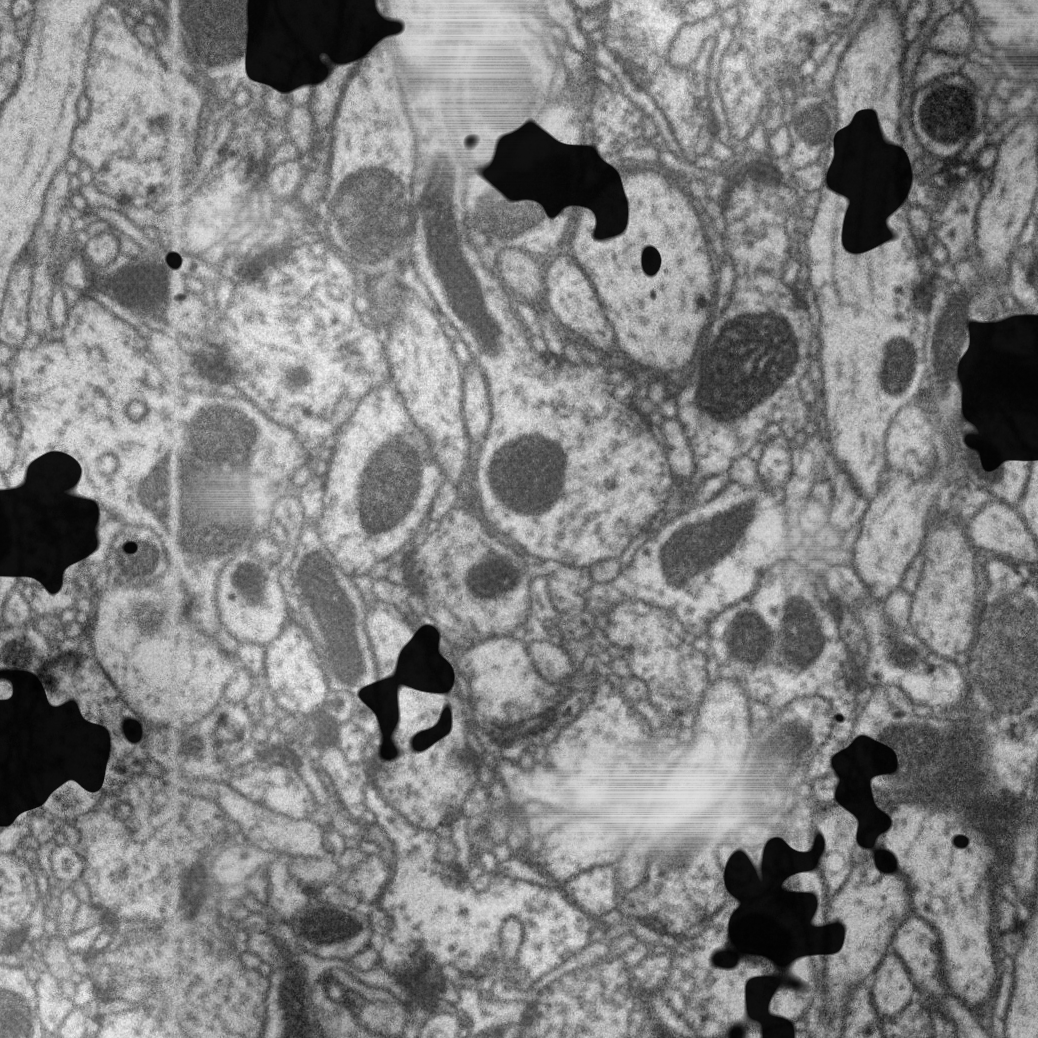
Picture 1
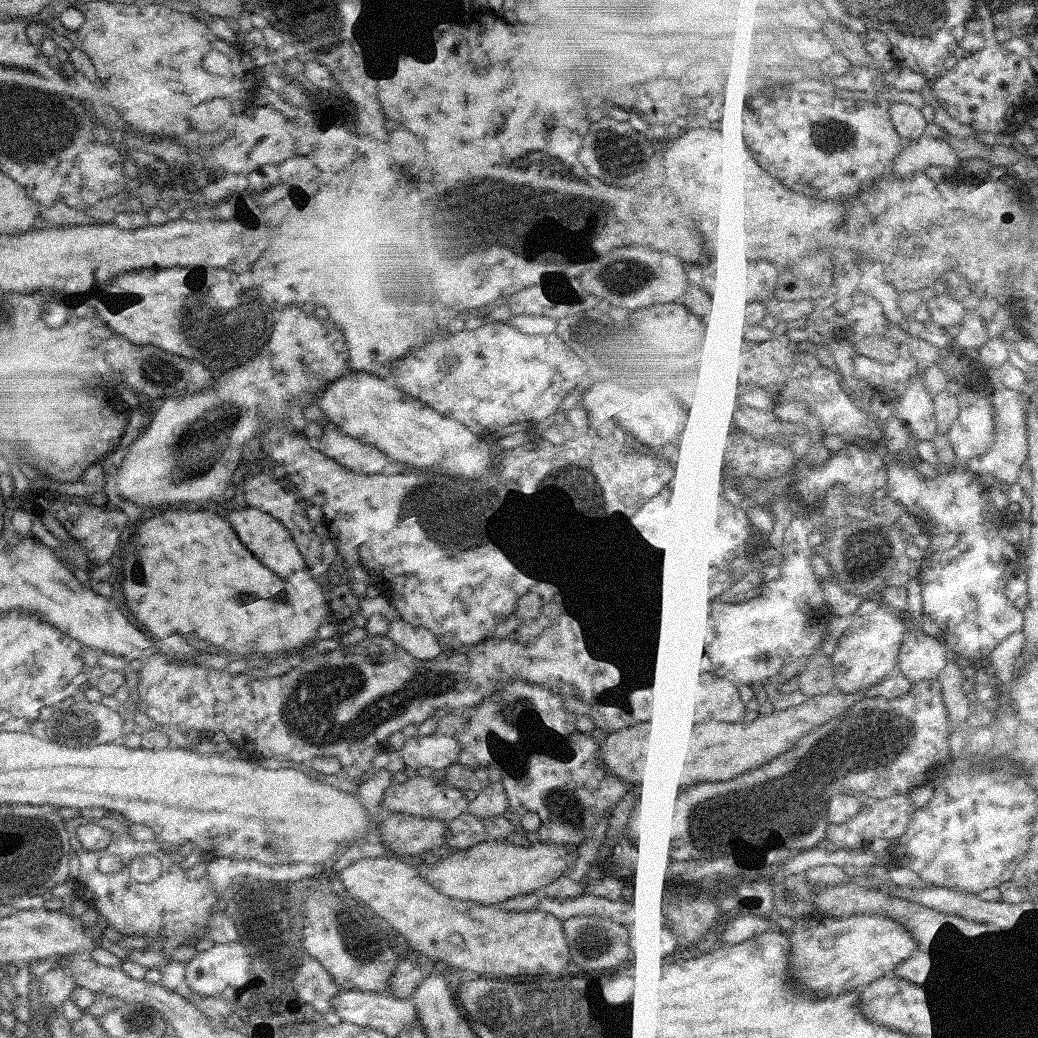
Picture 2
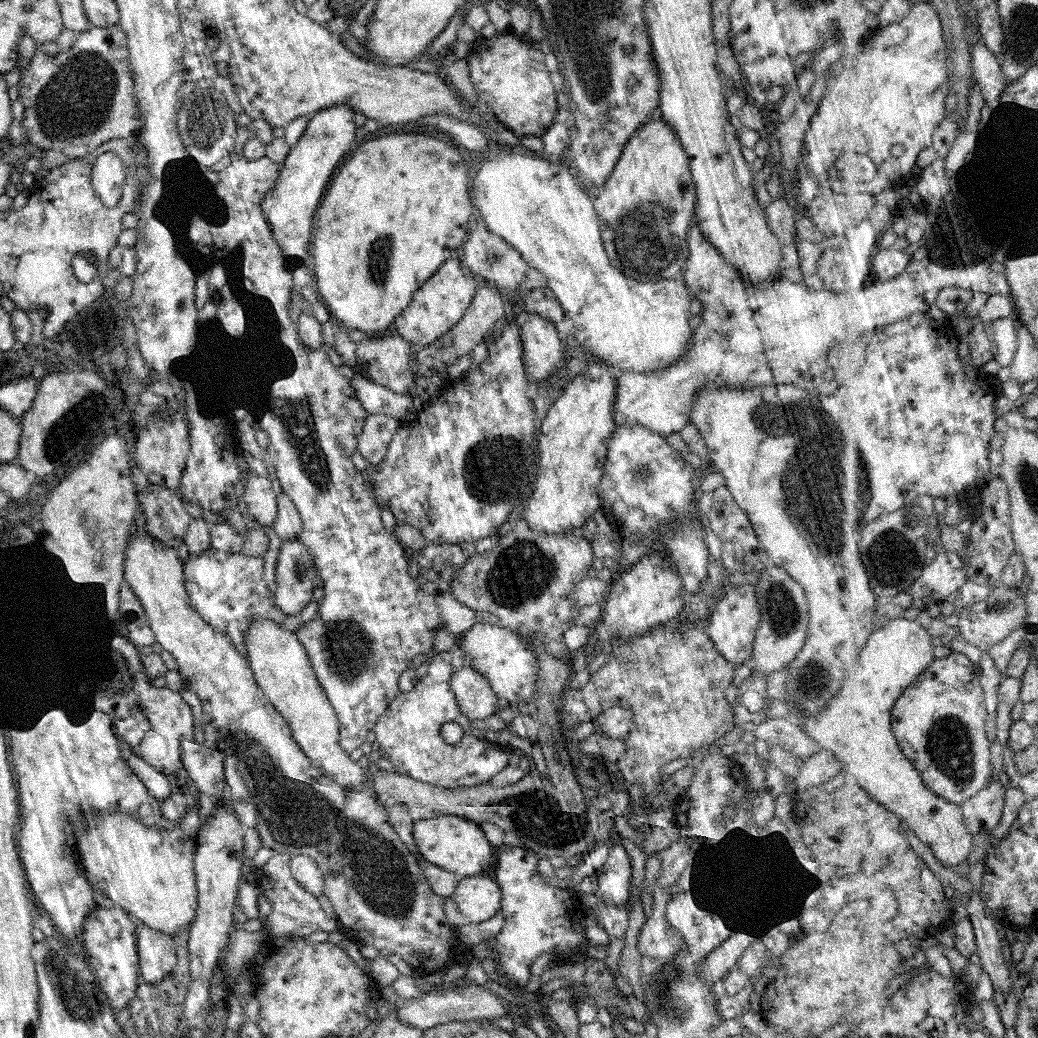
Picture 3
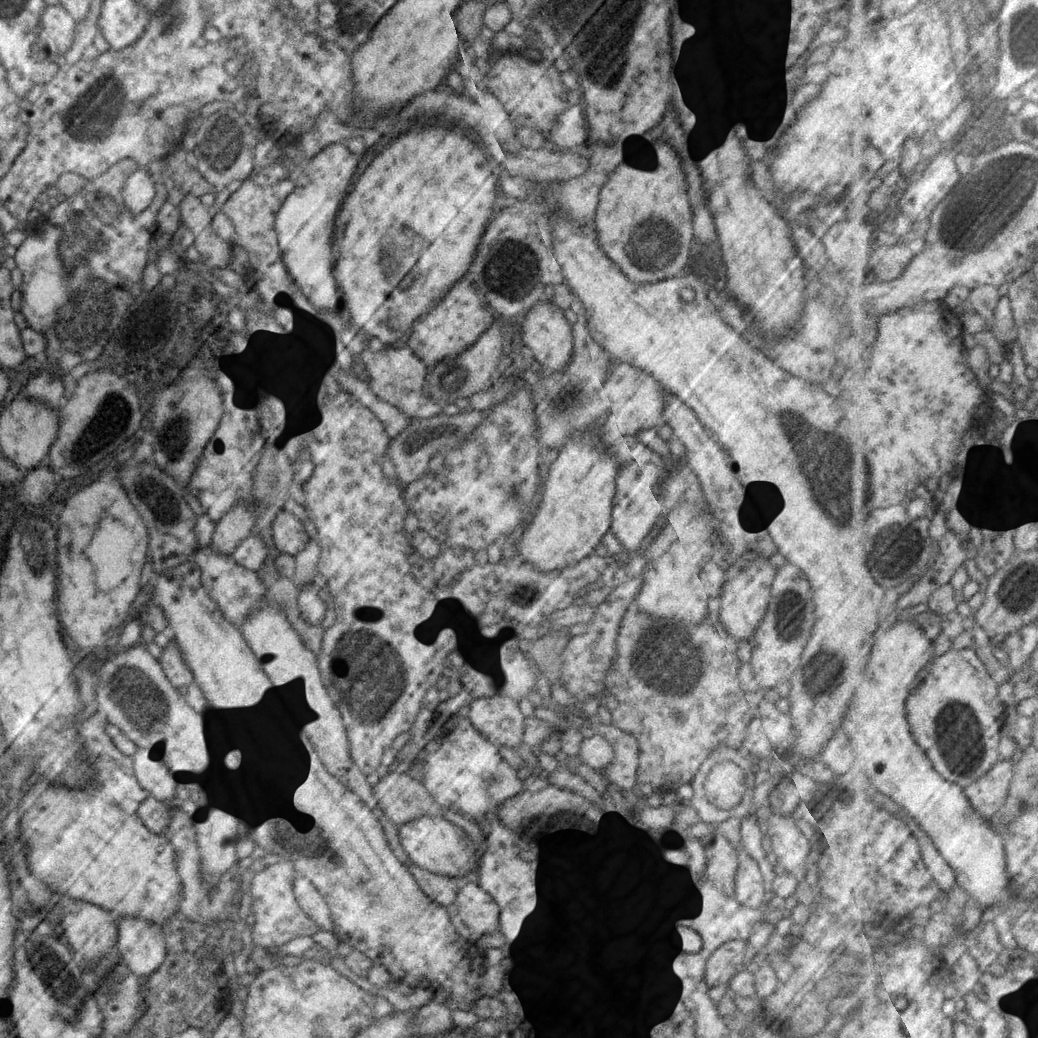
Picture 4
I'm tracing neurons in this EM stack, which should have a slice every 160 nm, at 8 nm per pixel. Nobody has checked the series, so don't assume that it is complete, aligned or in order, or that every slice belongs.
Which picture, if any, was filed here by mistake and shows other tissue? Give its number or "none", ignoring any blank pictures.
none

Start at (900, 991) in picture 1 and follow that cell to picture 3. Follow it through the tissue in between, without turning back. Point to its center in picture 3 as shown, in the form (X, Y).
(156, 957)

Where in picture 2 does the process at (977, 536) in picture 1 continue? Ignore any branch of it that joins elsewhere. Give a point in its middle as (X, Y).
(450, 1033)

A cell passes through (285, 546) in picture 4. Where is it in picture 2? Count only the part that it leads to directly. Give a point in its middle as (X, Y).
(436, 751)

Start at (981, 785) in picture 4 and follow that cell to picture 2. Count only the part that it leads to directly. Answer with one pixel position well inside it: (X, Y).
(910, 121)

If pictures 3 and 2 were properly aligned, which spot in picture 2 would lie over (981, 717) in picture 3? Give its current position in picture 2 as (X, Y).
(808, 100)

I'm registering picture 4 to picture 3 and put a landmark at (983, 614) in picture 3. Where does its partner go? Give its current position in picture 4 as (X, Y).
(990, 605)

